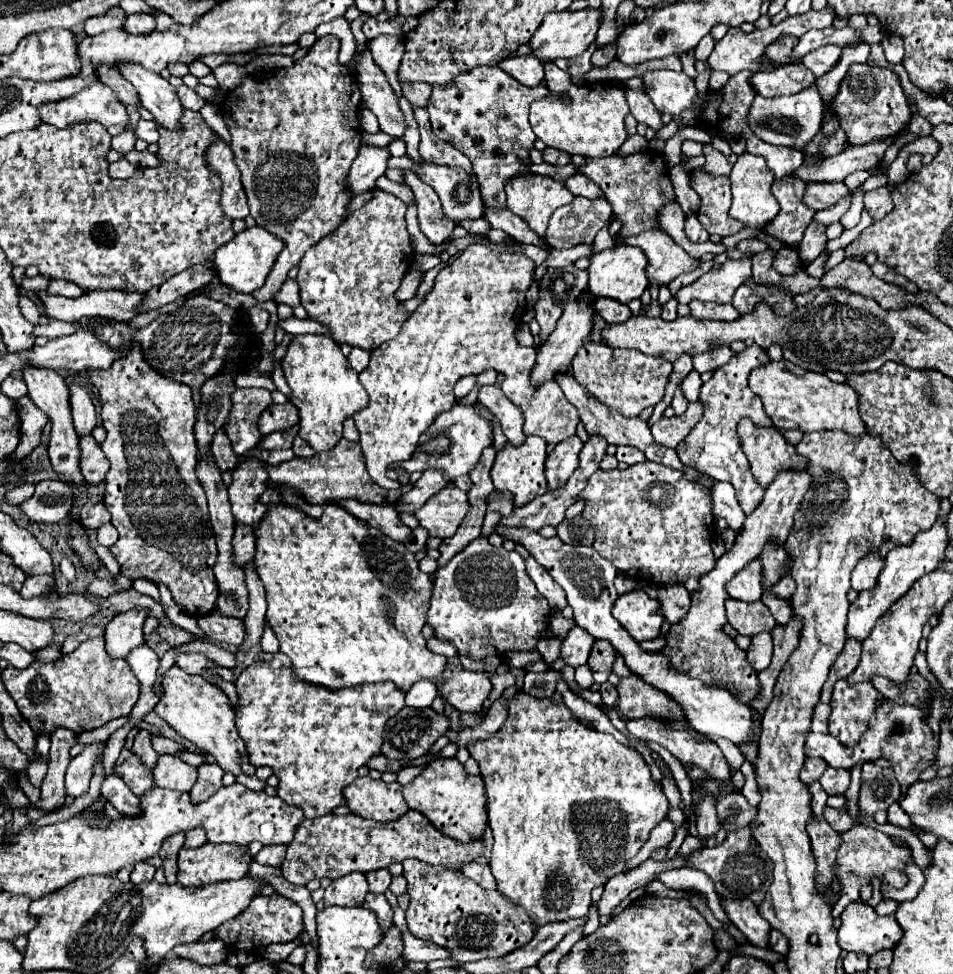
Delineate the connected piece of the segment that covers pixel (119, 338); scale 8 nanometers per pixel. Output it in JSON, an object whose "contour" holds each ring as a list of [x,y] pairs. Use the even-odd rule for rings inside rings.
{"contour":[[[79,318],[73,322],[77,330],[91,330],[99,340],[103,340],[109,348],[127,348],[125,358],[117,358],[109,370],[87,370],[89,380],[99,390],[99,398],[103,404],[101,418],[107,430],[107,438],[101,444],[105,456],[111,462],[111,468],[105,478],[105,504],[111,512],[111,522],[119,532],[119,540],[109,548],[113,558],[119,562],[123,576],[129,580],[145,578],[155,584],[165,584],[177,602],[177,606],[189,616],[205,616],[215,608],[215,576],[213,566],[217,560],[217,544],[211,532],[211,522],[207,516],[207,500],[205,492],[195,476],[195,460],[197,460],[197,442],[193,436],[195,426],[195,402],[193,392],[187,384],[165,378],[157,370],[153,370],[139,346],[135,342],[135,332],[129,322],[117,322],[109,318]],[[141,534],[153,534],[153,544],[147,542]]]}

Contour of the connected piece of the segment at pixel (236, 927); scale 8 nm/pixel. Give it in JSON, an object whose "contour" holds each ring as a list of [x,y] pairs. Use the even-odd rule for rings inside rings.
{"contour":[[[271,894],[271,896],[255,896],[251,904],[235,916],[235,920],[221,924],[215,930],[215,938],[223,940],[227,948],[237,948],[237,950],[249,950],[249,952],[261,952],[273,942],[291,942],[299,936],[303,930],[303,912],[299,904],[293,900],[281,896],[281,894]]]}

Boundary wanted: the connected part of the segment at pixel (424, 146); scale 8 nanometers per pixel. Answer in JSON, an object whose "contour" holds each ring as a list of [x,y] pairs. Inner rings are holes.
{"contour":[[[415,108],[415,120],[419,124],[419,132],[421,132],[421,144],[419,144],[419,156],[427,162],[433,164],[445,164],[445,166],[457,166],[465,172],[469,172],[469,176],[473,174],[473,166],[471,160],[467,160],[457,148],[453,148],[447,142],[441,142],[439,138],[435,138],[435,134],[431,132],[429,126],[429,116],[425,108]]]}

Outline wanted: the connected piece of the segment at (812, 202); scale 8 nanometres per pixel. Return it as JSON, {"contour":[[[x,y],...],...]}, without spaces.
{"contour":[[[809,182],[803,202],[813,210],[825,210],[849,196],[849,188],[843,182]]]}

